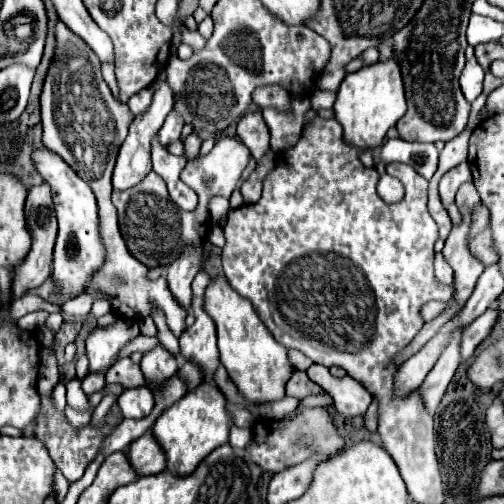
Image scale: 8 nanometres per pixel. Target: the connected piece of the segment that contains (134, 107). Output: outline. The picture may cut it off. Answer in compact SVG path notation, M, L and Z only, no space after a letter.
M150 86L150 88L146 88L146 90L140 90L138 94L134 94L134 96L128 100L128 108L130 108L130 112L132 112L134 116L138 116L138 114L142 114L142 112L148 110L148 106L152 104L154 90L156 90L156 86Z

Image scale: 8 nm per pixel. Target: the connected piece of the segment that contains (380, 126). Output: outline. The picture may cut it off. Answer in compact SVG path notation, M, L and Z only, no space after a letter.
M396 58L380 60L376 64L362 66L358 72L346 74L334 102L336 120L342 124L344 138L356 148L376 148L382 144L388 128L396 126L400 116L406 112L402 72Z

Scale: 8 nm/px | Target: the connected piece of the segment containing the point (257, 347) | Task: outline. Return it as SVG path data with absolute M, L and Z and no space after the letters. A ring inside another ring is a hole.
M214 278L208 286L204 306L208 308L212 320L216 320L220 360L246 402L270 404L282 400L286 396L284 386L292 376L292 368L288 368L286 348L272 338L268 328L258 318L256 310L252 308L250 300L234 292L226 278Z

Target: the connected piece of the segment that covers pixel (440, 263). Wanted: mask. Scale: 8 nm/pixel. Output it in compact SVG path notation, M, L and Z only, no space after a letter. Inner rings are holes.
M438 252L436 258L434 258L434 274L436 274L436 280L442 282L442 284L452 284L452 268L444 262L442 254Z

